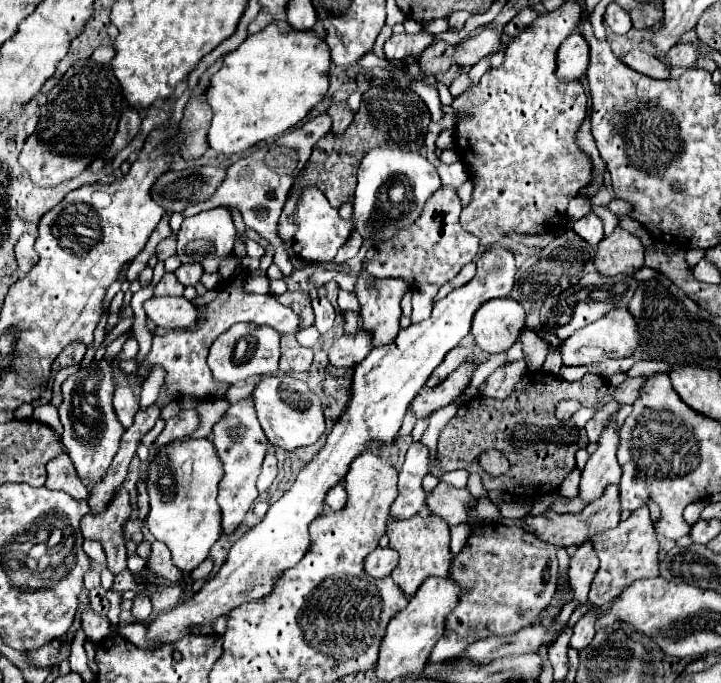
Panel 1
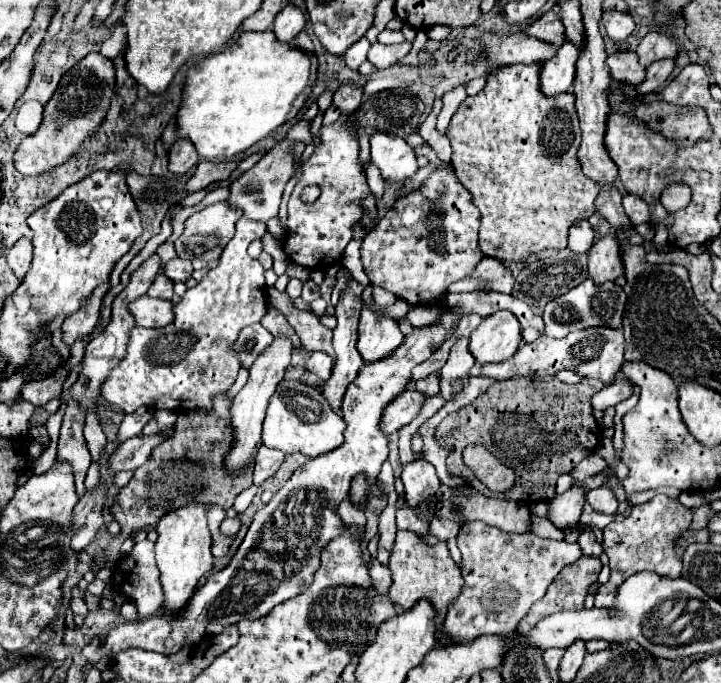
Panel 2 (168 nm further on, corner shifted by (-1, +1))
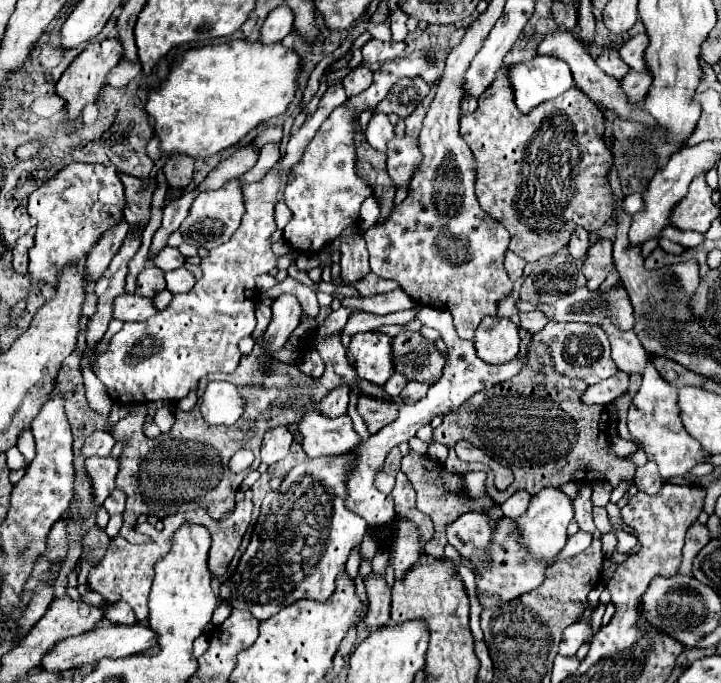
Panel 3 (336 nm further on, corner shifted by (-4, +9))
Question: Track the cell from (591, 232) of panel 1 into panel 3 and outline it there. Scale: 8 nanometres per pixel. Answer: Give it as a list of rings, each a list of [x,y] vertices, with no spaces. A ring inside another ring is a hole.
[[[579,228],[579,230],[571,236],[569,254],[571,254],[575,260],[581,260],[581,258],[585,258],[587,248],[589,248],[589,232],[587,232],[585,228]]]

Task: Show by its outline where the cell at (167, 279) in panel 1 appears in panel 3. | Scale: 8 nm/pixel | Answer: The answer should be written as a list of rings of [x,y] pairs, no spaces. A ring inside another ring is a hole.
[[[145,266],[145,270],[137,276],[137,290],[135,290],[135,294],[153,298],[161,290],[165,290],[163,270],[159,270],[155,266]]]

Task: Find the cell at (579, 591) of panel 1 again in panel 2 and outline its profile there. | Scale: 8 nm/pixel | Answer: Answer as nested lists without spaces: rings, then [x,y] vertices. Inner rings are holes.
[[[586,528],[582,534],[580,534],[580,538],[578,538],[578,546],[582,548],[582,554],[586,554],[586,556],[600,556],[602,554],[602,546],[600,546],[600,542],[596,540],[596,536],[590,532],[590,528]]]

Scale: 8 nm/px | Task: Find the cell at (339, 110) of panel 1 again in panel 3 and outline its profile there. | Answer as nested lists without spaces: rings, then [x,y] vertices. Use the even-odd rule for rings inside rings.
[[[357,66],[353,68],[345,78],[343,78],[343,86],[345,86],[345,92],[347,96],[357,96],[361,94],[363,90],[367,90],[369,86],[373,84],[373,72],[365,66]]]

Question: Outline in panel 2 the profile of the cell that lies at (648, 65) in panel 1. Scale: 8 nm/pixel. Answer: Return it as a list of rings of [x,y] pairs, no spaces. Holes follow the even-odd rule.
[[[618,52],[614,56],[608,56],[606,64],[610,66],[610,76],[616,82],[640,84],[640,80],[644,80],[646,68],[640,66],[640,62],[636,60],[636,52]]]

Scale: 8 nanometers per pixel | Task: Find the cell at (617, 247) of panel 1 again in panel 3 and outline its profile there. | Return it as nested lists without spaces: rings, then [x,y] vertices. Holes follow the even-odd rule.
[[[597,240],[589,246],[587,258],[583,262],[583,274],[587,278],[589,292],[597,292],[607,274],[613,270],[613,244],[611,240]]]

